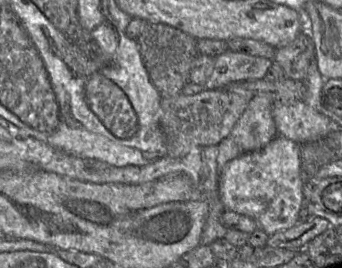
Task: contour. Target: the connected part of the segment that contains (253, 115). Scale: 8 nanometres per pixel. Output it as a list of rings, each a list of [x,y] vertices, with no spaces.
[[[253,96],[229,135],[242,149],[242,154],[263,148],[278,135],[272,110],[269,96]]]

